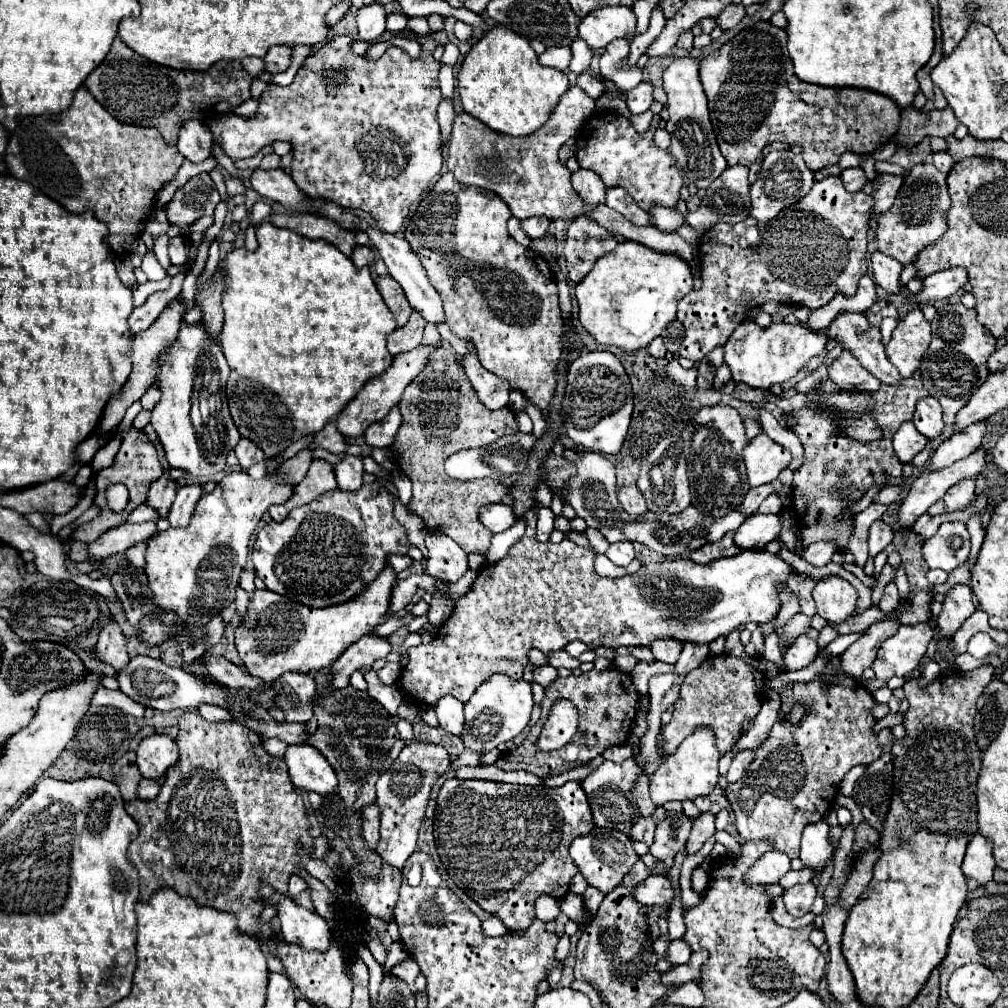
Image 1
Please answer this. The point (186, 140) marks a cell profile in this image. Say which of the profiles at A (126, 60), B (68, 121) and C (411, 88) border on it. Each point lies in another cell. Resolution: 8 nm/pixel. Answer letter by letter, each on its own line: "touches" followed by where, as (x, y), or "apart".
A: touches (185, 120)
B: touches (180, 151)
C: touches (211, 135)

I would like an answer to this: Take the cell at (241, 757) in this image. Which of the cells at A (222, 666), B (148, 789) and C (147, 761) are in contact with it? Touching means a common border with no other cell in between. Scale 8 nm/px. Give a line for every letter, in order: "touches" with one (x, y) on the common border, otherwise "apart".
A: apart
B: touches (151, 798)
C: touches (177, 758)

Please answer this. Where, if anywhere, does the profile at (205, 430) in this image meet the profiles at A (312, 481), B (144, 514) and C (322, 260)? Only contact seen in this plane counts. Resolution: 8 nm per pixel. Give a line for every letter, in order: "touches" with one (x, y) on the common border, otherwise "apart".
A: apart
B: apart
C: touches (225, 387)

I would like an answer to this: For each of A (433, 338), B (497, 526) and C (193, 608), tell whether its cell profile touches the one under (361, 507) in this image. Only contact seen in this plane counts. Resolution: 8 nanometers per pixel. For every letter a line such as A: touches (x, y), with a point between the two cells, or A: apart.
A: apart
B: apart
C: touches (251, 542)

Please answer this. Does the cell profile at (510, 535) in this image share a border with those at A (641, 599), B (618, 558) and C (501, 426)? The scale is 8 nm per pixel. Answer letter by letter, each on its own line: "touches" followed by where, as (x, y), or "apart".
A: touches (514, 543)
B: apart
C: touches (490, 543)

